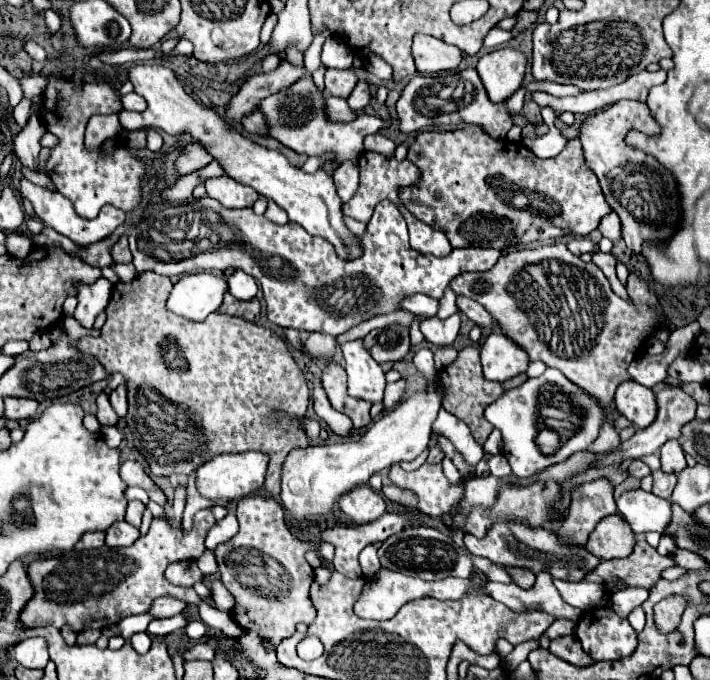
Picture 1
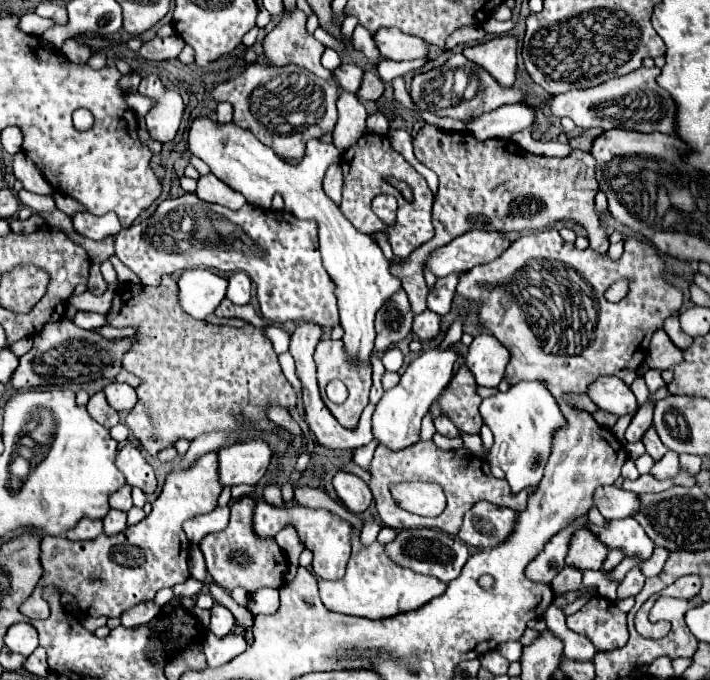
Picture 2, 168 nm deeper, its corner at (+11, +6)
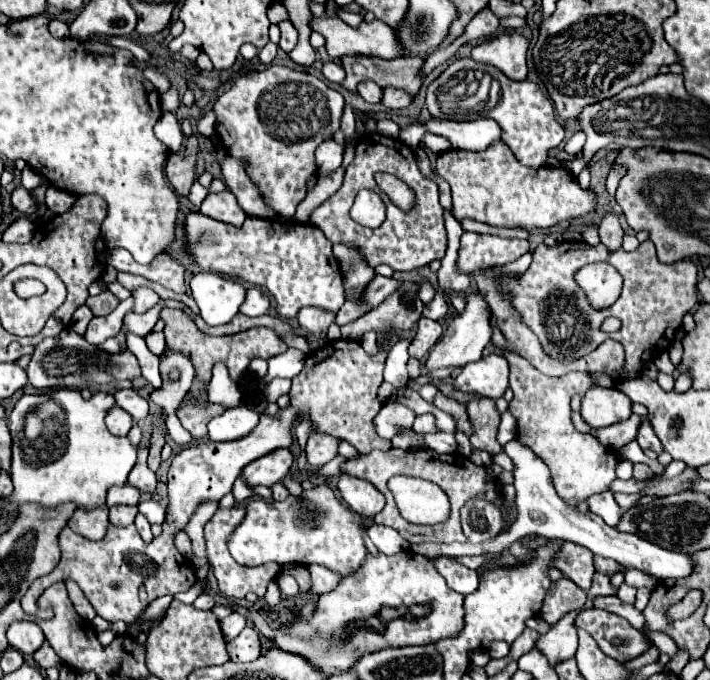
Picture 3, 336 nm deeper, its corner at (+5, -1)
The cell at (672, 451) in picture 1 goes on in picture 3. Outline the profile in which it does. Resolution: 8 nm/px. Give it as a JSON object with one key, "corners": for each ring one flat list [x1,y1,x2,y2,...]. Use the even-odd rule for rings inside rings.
{"corners":[[643,421,643,423,641,423,639,433,637,433,637,441,639,441,639,445,641,445,643,449,651,449,651,451,655,451,657,455,663,453,663,445,661,445,659,437,655,435,655,431,651,429,649,421]]}

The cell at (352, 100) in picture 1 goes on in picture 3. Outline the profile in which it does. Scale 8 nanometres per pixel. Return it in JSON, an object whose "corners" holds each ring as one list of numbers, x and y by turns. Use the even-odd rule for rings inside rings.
{"corners":[[391,87,383,89,381,105,385,105,387,109,403,109,403,107,407,107,411,101,413,101,413,97,407,95,407,93,401,91,401,89,391,89]]}

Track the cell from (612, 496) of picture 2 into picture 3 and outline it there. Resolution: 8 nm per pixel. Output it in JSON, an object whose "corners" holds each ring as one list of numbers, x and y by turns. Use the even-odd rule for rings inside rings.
{"corners":[[611,491,591,495,587,499,587,503,589,503,591,513,599,515,607,525,617,525,619,519,621,519,621,515,623,515,623,509,619,507,619,503,615,501,615,497,613,497]]}

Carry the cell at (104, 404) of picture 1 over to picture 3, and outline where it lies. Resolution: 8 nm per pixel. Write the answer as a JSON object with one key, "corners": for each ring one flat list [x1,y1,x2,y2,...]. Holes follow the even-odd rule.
{"corners":[[117,405,111,407,105,415,105,423,107,423,107,429,113,433,113,435,127,435,131,425,133,425,133,419,127,411,119,409]]}

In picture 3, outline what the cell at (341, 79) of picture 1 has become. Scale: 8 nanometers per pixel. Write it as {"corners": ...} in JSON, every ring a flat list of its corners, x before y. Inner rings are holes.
{"corners":[[363,81,357,85,357,93,367,101,367,103,379,103,381,101,381,91,379,85,375,85,373,81]]}

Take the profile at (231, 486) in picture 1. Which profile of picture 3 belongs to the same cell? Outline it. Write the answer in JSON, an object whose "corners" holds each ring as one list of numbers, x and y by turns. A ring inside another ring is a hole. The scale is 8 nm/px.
{"corners":[[275,449,255,461,251,461,249,465,243,467,241,477,245,479,247,487,257,487,257,485,275,485,279,479,283,479,293,463,293,455,289,453,289,449]]}

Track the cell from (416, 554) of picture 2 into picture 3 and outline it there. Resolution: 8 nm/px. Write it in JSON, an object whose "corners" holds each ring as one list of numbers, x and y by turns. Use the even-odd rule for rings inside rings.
{"corners":[[435,557,433,559,437,571,445,577,449,589,461,593,461,595,469,595,477,589,479,585,479,575,477,571,465,567,465,565,459,565,459,561,451,559,451,557]]}

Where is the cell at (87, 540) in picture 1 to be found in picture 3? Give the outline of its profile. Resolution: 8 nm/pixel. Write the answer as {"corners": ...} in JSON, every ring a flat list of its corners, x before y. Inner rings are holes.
{"corners":[[103,505,103,509,93,509,91,513,83,513,83,509,77,509,69,519,69,527,89,541,103,539,107,533,107,525,107,505]]}

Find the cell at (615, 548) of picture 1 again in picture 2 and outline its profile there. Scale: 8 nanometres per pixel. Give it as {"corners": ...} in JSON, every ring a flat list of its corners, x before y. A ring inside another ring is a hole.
{"corners":[[577,528,569,542,567,552,567,566,583,570,601,570,603,560,607,556,607,546,601,544,589,530]]}

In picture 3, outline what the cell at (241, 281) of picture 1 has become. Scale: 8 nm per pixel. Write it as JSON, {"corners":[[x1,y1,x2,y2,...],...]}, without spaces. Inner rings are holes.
{"corners":[[257,287,247,289,245,301,241,303,239,313,247,315,247,317,259,317,259,315,265,315,267,309,269,309,269,297]]}

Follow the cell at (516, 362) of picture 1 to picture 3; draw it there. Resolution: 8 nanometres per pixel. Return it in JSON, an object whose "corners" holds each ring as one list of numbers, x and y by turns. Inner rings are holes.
{"corners":[[489,353,487,357,481,357,479,361,465,365,457,373,453,387,465,393,479,393,489,399,499,399,507,389,507,379,509,379,507,359,497,353]]}

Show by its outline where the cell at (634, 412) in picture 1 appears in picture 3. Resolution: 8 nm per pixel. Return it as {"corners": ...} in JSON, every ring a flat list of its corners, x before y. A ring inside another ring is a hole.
{"corners":[[593,387,581,401,581,417,591,427,609,427,633,415,633,401,619,389]]}

